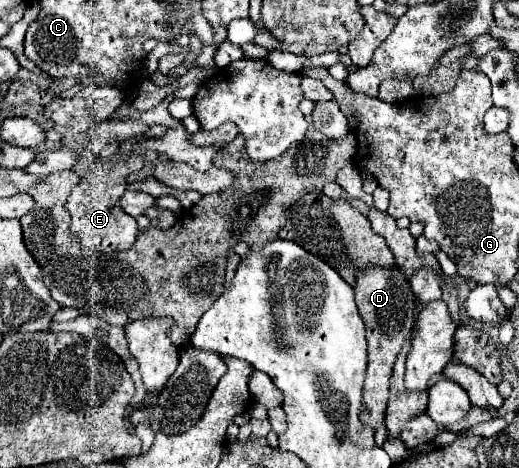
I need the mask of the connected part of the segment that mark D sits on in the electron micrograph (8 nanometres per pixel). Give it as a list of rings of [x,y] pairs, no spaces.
[[[370,267],[362,273],[358,273],[356,277],[356,305],[360,309],[360,317],[366,323],[366,339],[368,339],[368,371],[366,371],[366,383],[364,383],[364,405],[362,405],[362,423],[376,429],[378,425],[384,425],[384,413],[388,407],[388,381],[392,375],[392,367],[396,363],[396,357],[408,337],[408,333],[414,327],[414,307],[416,307],[416,299],[410,291],[410,283],[404,281],[404,275],[398,269],[384,269],[384,267]]]

